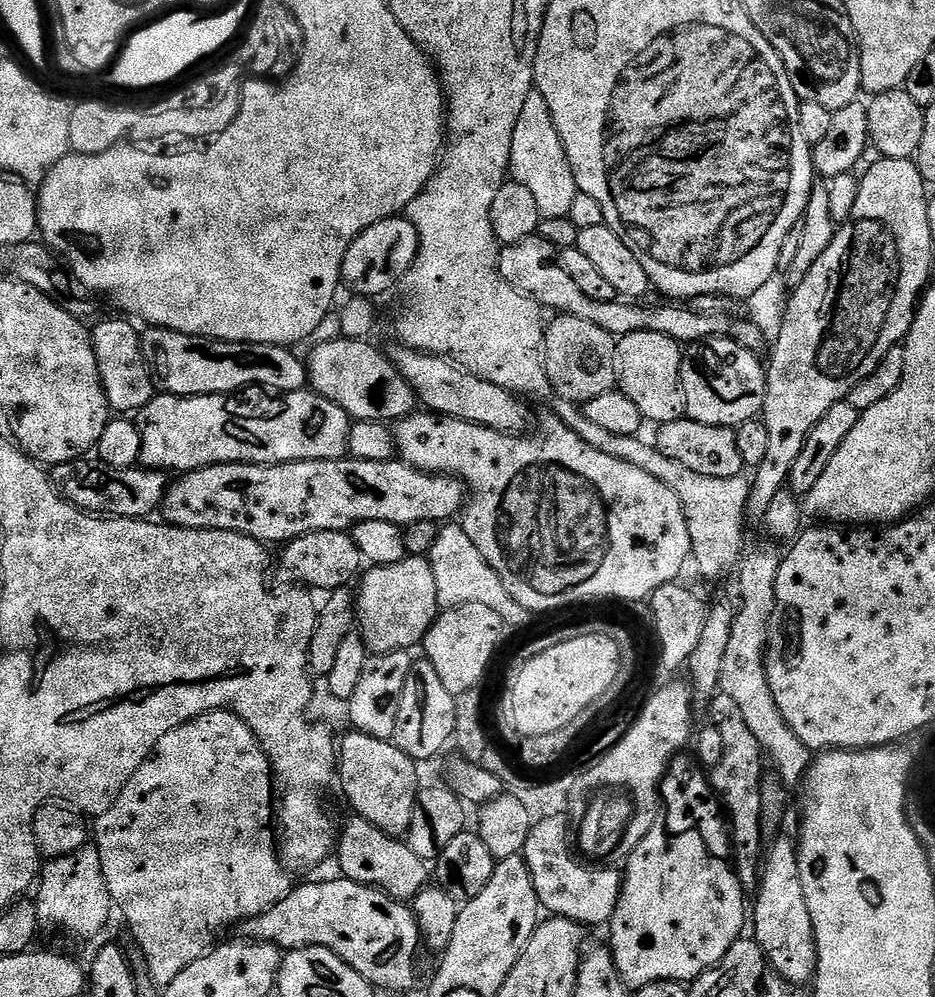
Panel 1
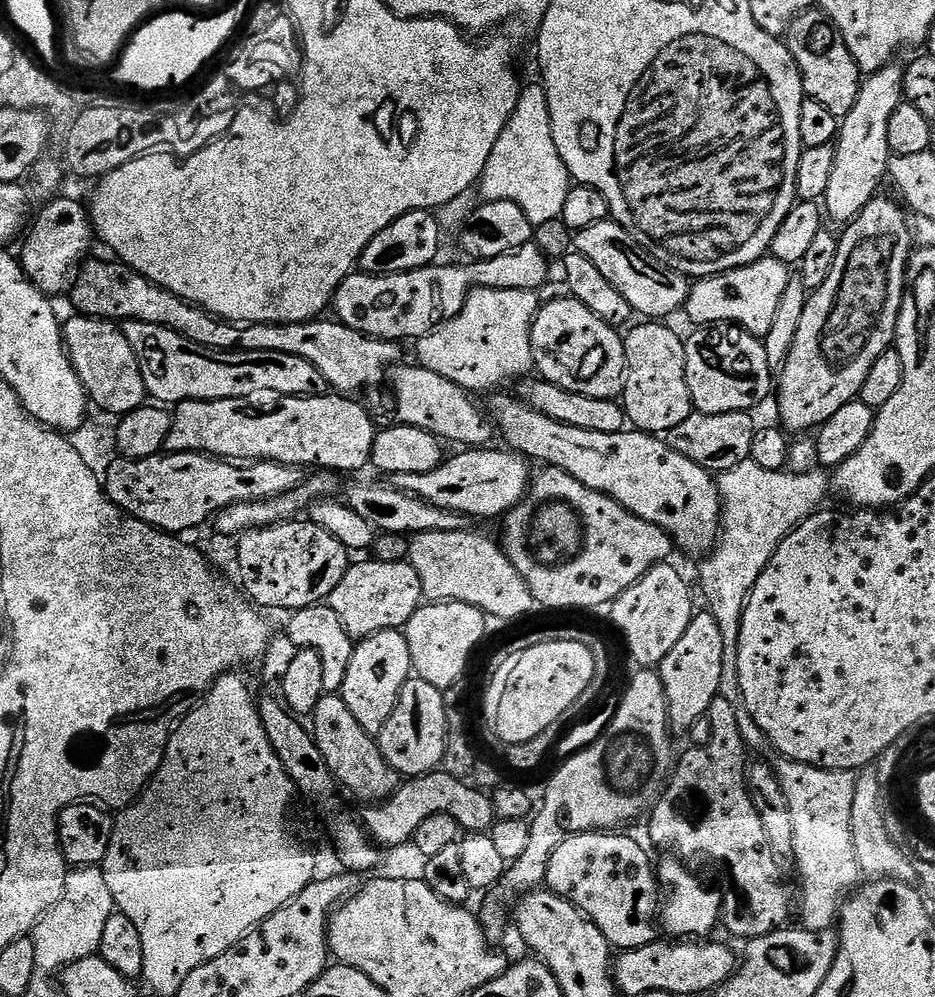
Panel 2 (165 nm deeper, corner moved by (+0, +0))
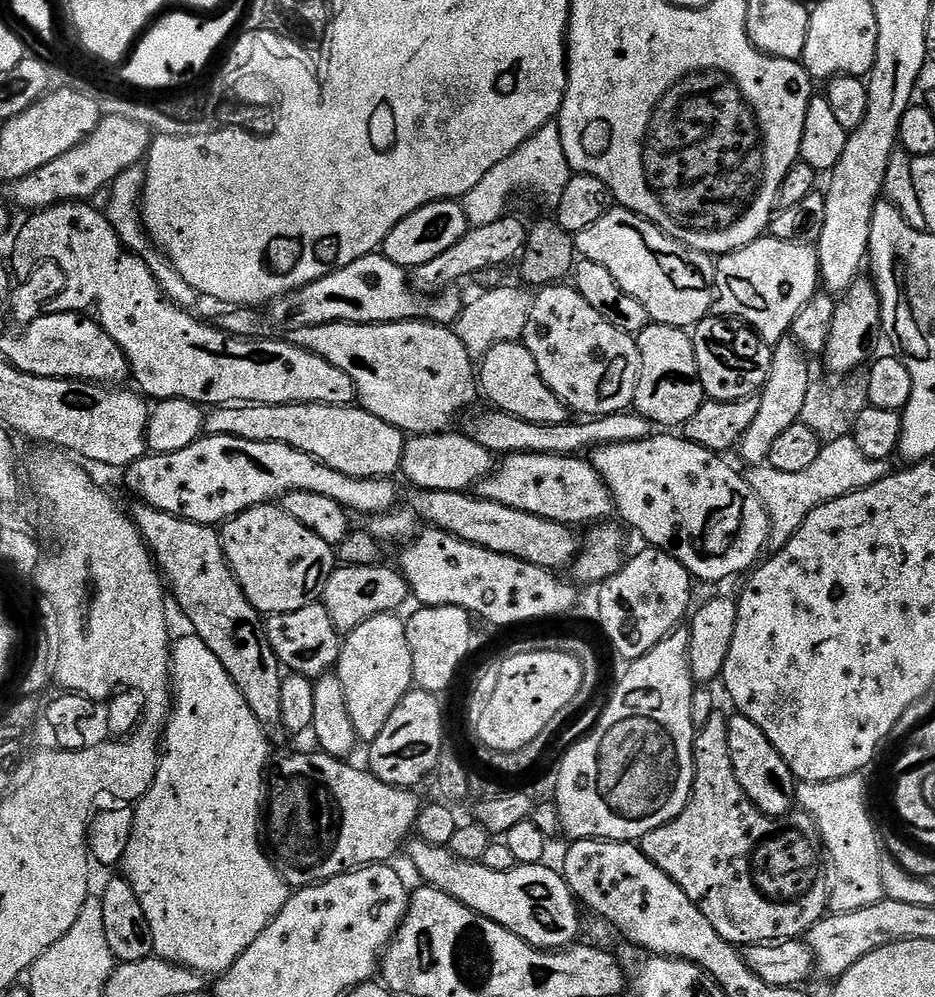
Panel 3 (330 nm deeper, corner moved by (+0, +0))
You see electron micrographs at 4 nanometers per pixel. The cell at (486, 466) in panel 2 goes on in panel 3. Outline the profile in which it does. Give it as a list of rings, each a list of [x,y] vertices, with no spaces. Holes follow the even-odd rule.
[[[508,454],[499,461],[491,476],[476,485],[475,495],[490,502],[502,502],[510,510],[526,510],[526,514],[538,514],[538,518],[553,520],[559,524],[592,526],[604,522],[613,515],[612,495],[598,470],[579,455],[555,456],[554,454]]]

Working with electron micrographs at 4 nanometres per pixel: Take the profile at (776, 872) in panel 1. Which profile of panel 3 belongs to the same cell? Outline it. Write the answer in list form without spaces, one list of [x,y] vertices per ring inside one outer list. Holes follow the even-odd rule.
[[[739,714],[728,716],[728,737],[726,742],[730,742],[730,762],[734,762],[734,774],[738,778],[738,786],[742,786],[744,793],[762,810],[762,814],[773,818],[781,818],[787,814],[791,808],[797,807],[796,787],[798,781],[796,775],[786,766],[782,754],[774,750],[774,742],[750,722],[750,718]]]

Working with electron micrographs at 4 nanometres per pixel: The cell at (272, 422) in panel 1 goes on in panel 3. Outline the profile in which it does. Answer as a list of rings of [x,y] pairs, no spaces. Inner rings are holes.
[[[230,404],[216,406],[204,417],[205,433],[237,436],[254,442],[282,442],[302,450],[354,478],[392,478],[400,472],[405,433],[374,418],[359,406],[333,404]]]

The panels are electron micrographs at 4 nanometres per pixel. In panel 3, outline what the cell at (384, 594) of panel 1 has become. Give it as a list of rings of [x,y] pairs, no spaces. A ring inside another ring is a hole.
[[[374,566],[337,567],[330,574],[322,593],[324,609],[330,614],[337,632],[347,634],[371,616],[383,616],[395,613],[404,603],[409,603],[410,593],[404,575],[395,567]]]

